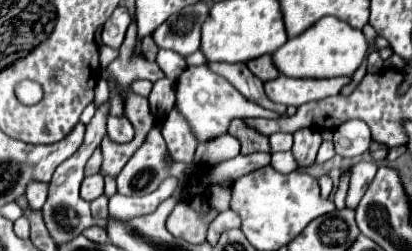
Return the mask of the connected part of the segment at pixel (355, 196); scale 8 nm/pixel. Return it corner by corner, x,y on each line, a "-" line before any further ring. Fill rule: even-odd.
359,161
355,165
351,165
351,179
349,179
349,191
347,191
347,199
345,199
345,205
355,210
359,201
361,201
361,195
365,193
367,185
373,181
375,177
375,163
369,163
369,161

